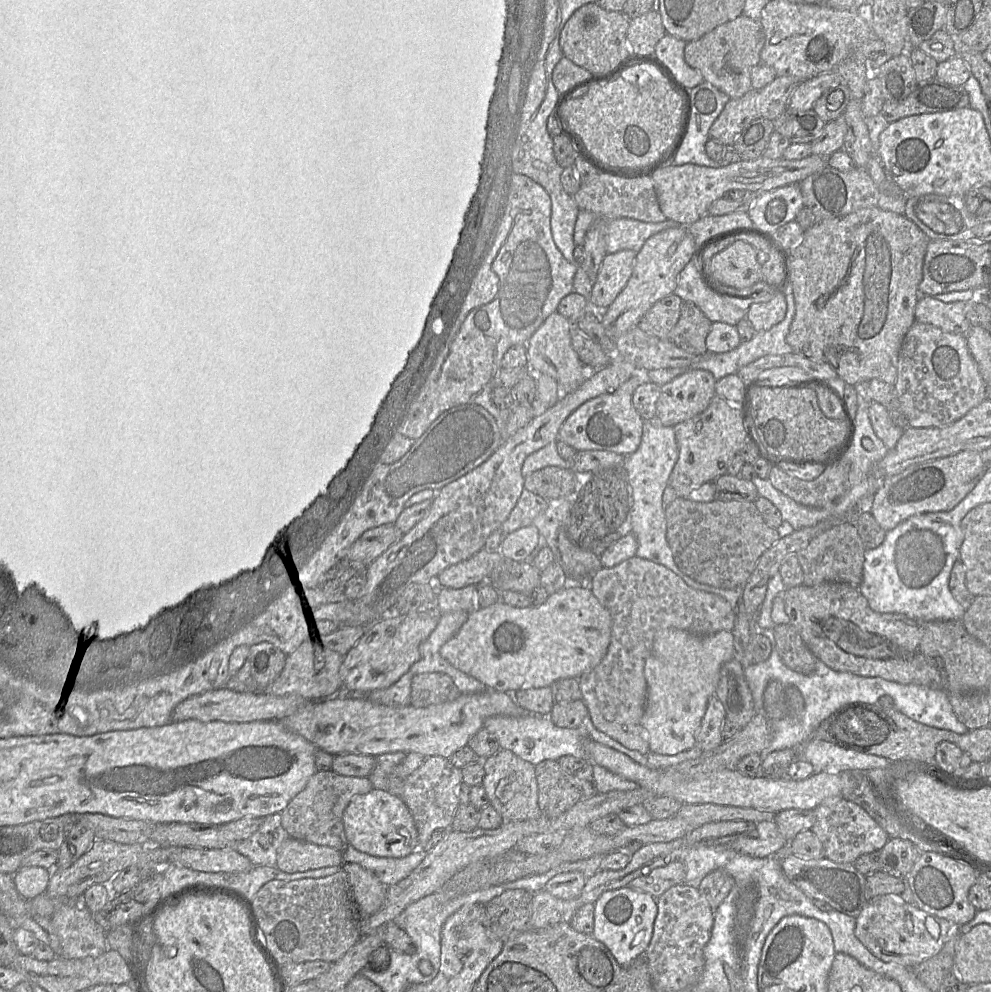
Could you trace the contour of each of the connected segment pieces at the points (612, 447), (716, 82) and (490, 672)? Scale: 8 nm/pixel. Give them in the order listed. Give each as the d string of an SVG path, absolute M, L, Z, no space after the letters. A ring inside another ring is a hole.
M639 369L637 374L620 385L615 391L599 395L581 404L562 423L558 439L576 451L603 450L622 456L635 452L640 444L643 419L632 405L635 389L643 383L650 382L649 370Z
M742 14L700 38L687 42L684 58L689 66L701 72L704 81L711 83L730 98L739 98L752 89L751 71L760 63L763 46L764 31L760 20L755 21Z
M565 587L565 589L550 595L546 602L538 607L515 608L498 601L488 608L474 609L469 613L467 621L457 635L442 646L440 654L456 669L483 683L488 690L506 693L513 699L515 693L521 690L550 687L553 683L561 679L579 679L582 675L595 668L603 660L611 641L611 634L611 615L609 611L593 595L591 590L588 587Z

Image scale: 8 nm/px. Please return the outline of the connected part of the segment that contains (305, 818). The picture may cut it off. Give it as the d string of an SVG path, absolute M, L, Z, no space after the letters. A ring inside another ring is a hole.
M332 770L317 771L305 788L280 812L282 827L291 838L343 852L349 845L344 832L343 812L354 796L365 794L373 788L369 777L344 776Z

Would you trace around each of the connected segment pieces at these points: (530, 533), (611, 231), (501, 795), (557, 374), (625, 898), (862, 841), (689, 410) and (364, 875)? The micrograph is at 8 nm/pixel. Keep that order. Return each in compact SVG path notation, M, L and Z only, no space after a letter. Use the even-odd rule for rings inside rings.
M533 525L520 528L503 538L499 552L505 559L524 562L538 546L539 537L537 527Z
M629 218L609 220L606 222L606 254L626 249L638 252L652 235L678 226L680 224L668 219L659 223L649 223Z
M500 749L482 762L485 770L482 785L490 805L505 821L535 820L542 815L538 806L538 785L533 764L505 749Z
M556 311L545 319L525 345L530 371L552 377L559 389L559 398L576 390L588 376L587 367L572 347L570 331L571 321Z
M631 887L607 891L594 903L592 936L610 950L619 965L626 967L644 955L653 935L656 916L657 900L650 894Z
M842 797L825 800L814 810L811 831L820 840L825 858L840 864L853 864L861 855L879 851L890 839L881 826L859 805Z
M692 369L660 388L656 401L656 419L674 427L703 412L715 393L716 380L711 372Z
M343 863L353 898L363 917L376 913L383 905L387 887L369 870L357 863Z

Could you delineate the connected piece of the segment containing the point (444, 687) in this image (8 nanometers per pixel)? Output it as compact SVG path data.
M423 673L416 675L411 684L411 705L424 708L454 701L460 691L452 679L443 673Z

